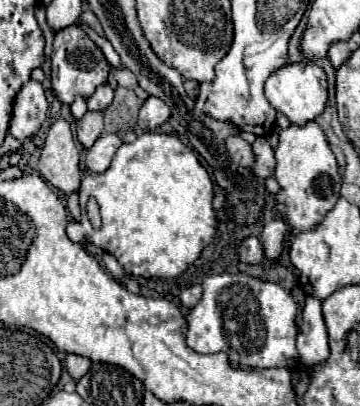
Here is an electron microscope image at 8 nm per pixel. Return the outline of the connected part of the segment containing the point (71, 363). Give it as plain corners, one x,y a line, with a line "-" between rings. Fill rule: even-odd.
67,355
65,359
65,367
67,367
67,373
79,381
91,367
91,361
87,357
81,357
81,355

